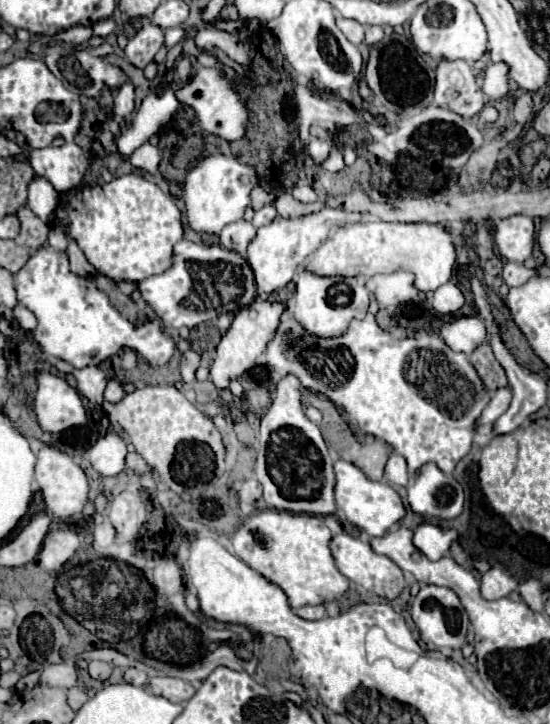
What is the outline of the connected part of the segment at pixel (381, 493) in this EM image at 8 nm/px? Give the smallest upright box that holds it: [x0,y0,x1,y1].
[333,460,405,544]

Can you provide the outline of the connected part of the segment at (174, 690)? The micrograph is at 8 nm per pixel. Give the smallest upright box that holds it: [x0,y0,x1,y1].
[149,676,195,702]

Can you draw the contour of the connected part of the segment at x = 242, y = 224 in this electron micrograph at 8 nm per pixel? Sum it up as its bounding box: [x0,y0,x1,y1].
[221,220,255,256]

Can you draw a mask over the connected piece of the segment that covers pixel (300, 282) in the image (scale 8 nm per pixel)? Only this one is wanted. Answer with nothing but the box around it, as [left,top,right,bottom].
[291,270,369,338]

